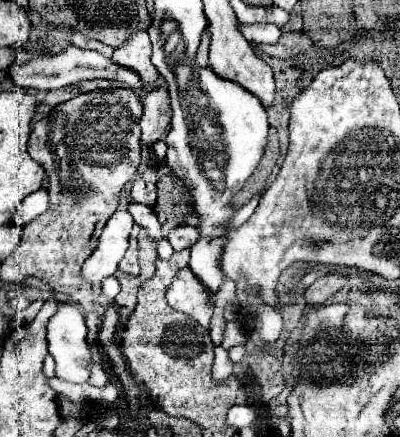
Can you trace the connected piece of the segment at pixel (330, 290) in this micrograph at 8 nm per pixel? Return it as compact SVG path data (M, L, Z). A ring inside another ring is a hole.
M343 274L320 277L305 291L305 299L309 299L309 305L323 305L344 286L344 283L345 276Z

